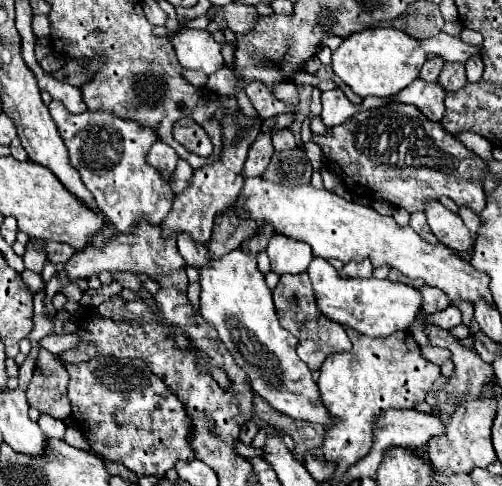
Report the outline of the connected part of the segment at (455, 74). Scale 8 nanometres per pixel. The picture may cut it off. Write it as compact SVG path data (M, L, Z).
M446 62L442 72L440 72L440 78L438 82L444 86L446 92L452 92L452 90L460 90L468 80L466 80L466 70L464 70L464 64L462 62Z

